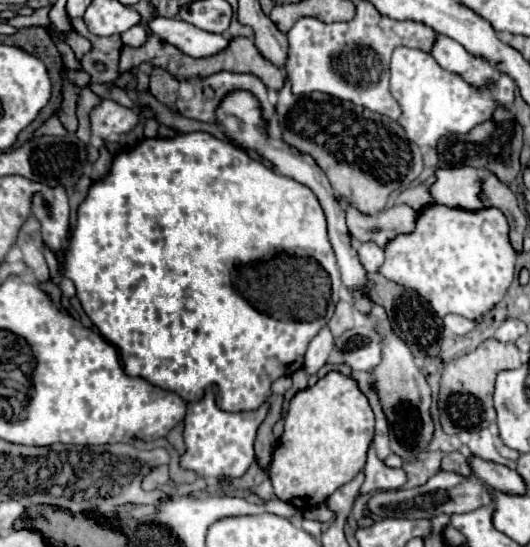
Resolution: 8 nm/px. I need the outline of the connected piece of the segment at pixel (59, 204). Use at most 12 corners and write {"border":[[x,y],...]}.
{"border":[[62,187],[34,195],[32,213],[52,253],[68,235],[68,197]]}

